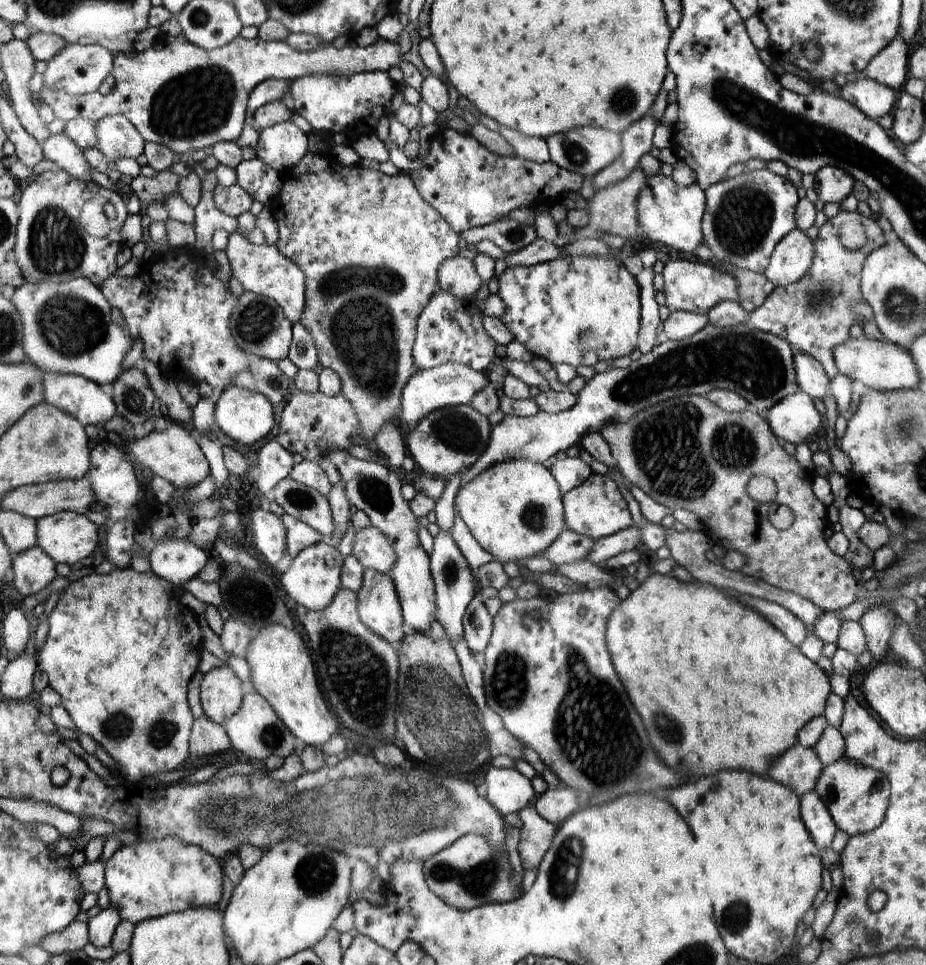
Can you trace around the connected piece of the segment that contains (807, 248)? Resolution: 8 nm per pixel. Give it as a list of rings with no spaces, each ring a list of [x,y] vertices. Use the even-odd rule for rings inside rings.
[[[800,229],[786,234],[775,246],[770,262],[763,272],[767,280],[780,288],[800,280],[811,267],[813,242]]]

